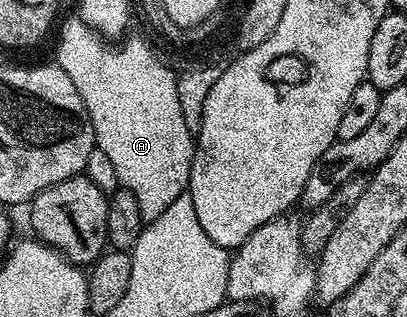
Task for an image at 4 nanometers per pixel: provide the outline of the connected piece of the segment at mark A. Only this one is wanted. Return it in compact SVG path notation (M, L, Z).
M92 29L90 31L58 31L54 61L55 64L60 66L62 71L66 71L66 75L70 75L70 83L74 83L78 95L82 95L82 103L86 103L86 111L90 115L90 123L94 127L96 148L106 151L110 163L114 163L114 167L118 170L118 179L121 186L130 190L134 195L134 199L138 199L138 211L142 211L145 222L149 222L158 219L158 215L162 215L162 211L166 211L166 207L170 207L170 203L174 203L174 199L178 199L178 195L182 195L187 190L190 171L192 170L192 156L196 154L196 146L194 144L194 136L189 128L186 127L181 104L178 101L177 74L173 71L171 73L156 58L155 51L142 38L131 37L129 36L127 39L121 40L119 43L109 43Z

